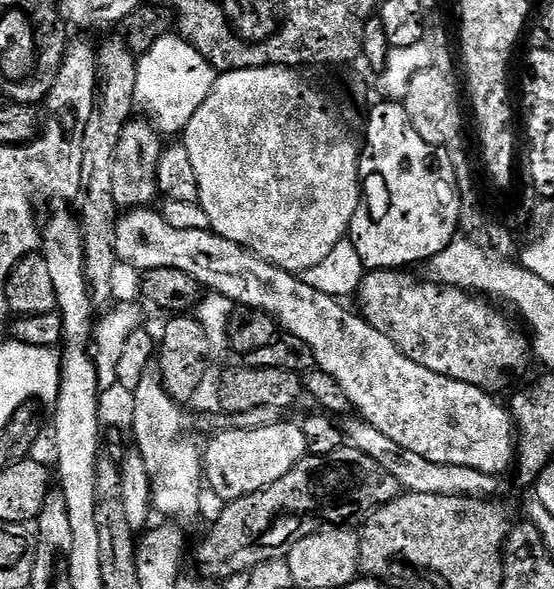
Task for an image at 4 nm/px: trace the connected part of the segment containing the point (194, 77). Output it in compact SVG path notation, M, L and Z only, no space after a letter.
M175 33L158 39L148 52L138 58L136 64L136 106L150 114L147 115L162 134L182 134L212 91L217 78L214 64L184 37Z

